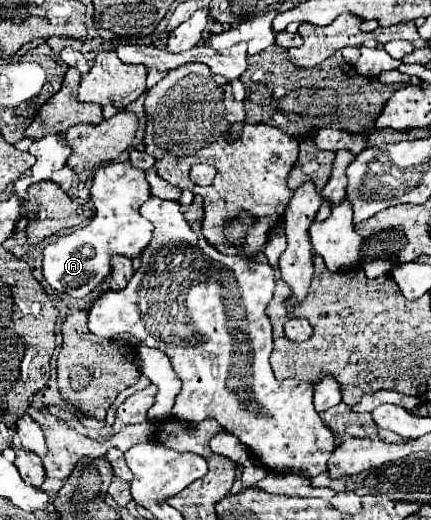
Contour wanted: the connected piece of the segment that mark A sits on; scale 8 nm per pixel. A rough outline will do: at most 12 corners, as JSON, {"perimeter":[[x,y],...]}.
{"perimeter":[[100,165],[90,225],[44,249],[46,283],[76,299],[140,257],[154,225],[144,171]]}

